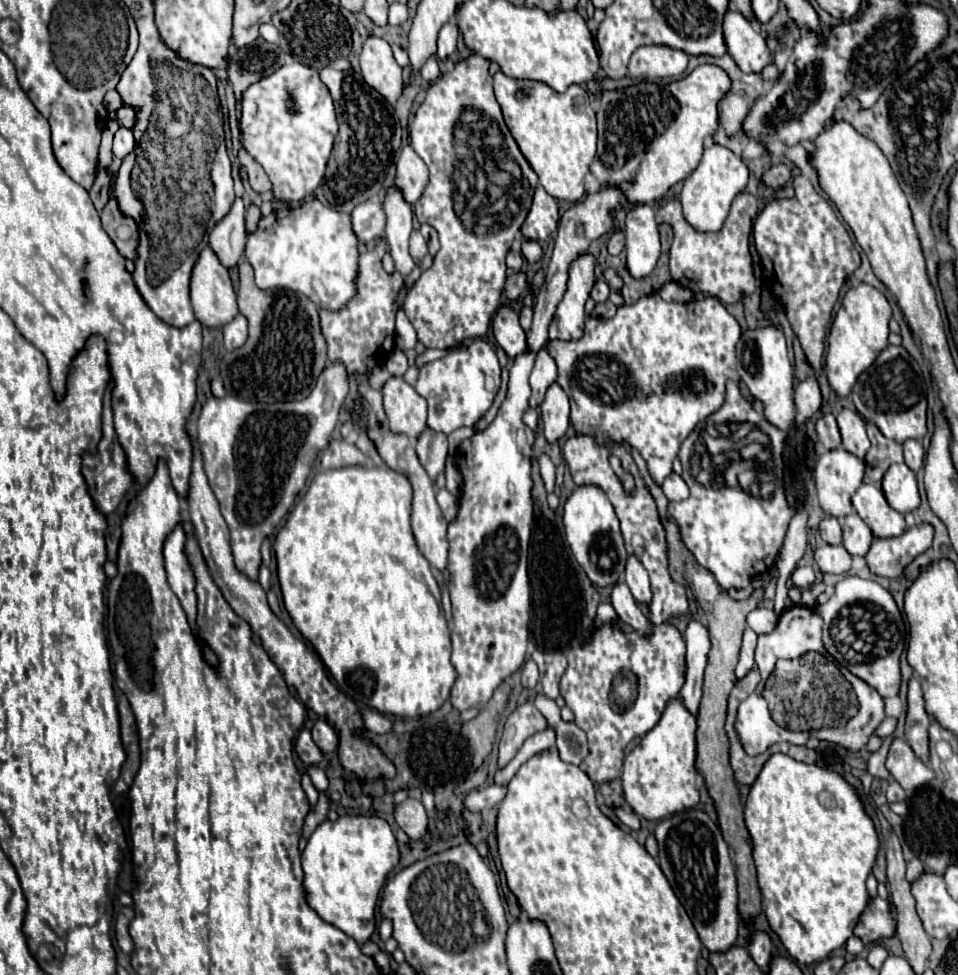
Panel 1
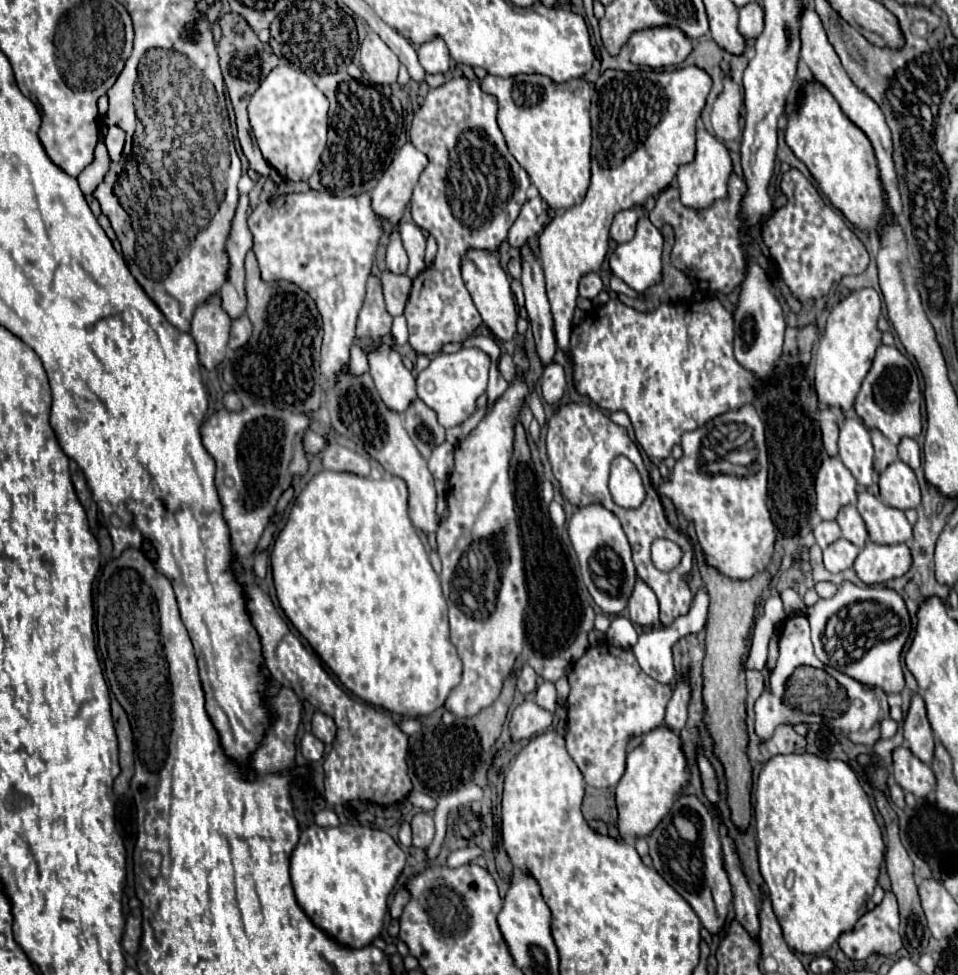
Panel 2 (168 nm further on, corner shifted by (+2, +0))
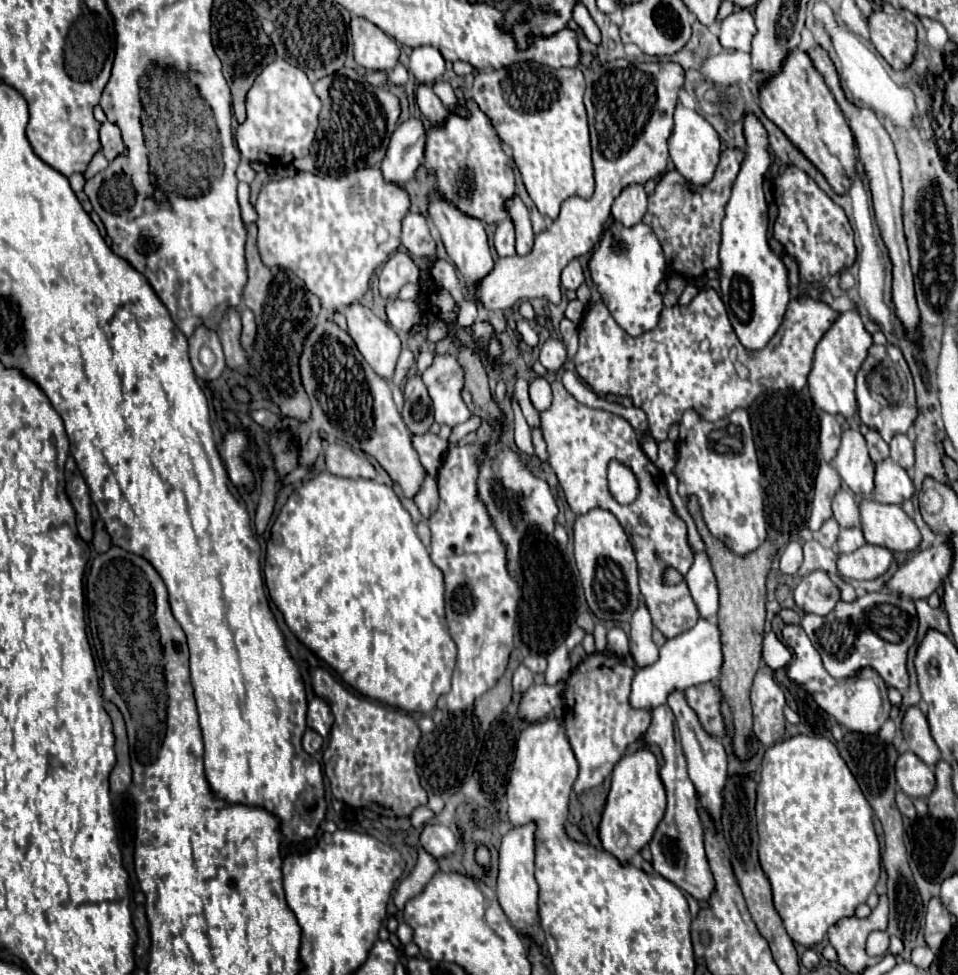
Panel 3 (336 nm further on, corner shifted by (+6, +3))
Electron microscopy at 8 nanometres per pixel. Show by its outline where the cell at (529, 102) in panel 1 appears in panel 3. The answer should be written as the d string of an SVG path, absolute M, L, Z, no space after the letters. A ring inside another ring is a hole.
M515 63L503 69L487 69L475 73L473 83L473 101L491 117L491 123L505 145L511 147L511 155L517 163L525 189L533 203L537 205L541 215L549 215L555 219L559 215L559 205L571 197L591 197L593 193L593 167L591 167L591 145L589 145L589 129L587 129L587 113L583 105L585 95L585 79L581 69L561 69L561 87L559 87L559 71L539 65L539 63Z

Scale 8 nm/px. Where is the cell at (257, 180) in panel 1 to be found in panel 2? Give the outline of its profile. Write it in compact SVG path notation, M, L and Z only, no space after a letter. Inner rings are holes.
M223 20L217 26L219 26L219 32L221 32L221 38L217 42L217 50L219 50L219 58L221 58L221 70L223 70L223 78L225 78L225 84L227 84L227 92L229 92L229 98L233 102L233 108L235 108L235 120L237 120L241 148L243 148L245 156L249 158L249 164L251 164L253 170L257 170L263 176L269 176L275 184L281 184L283 178L275 172L275 168L271 168L263 160L263 156L261 156L261 152L255 144L255 136L251 132L251 126L249 126L249 118L247 118L249 98L259 88L261 80L265 80L267 74L279 64L279 60L271 52L271 46L263 44L245 20Z

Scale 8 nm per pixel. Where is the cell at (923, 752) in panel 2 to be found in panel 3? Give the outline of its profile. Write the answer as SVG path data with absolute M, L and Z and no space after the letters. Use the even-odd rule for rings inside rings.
M913 705L907 709L905 717L903 717L903 725L901 725L901 731L903 731L903 737L909 745L909 749L919 757L923 759L929 767L933 767L939 759L941 759L941 753L929 733L929 725L927 725L927 717L925 713Z

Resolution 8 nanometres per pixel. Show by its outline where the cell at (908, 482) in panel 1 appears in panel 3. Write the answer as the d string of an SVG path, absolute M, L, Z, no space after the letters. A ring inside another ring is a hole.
M885 459L875 467L875 501L901 505L913 495L913 481L909 479L907 471L899 467L893 459Z

